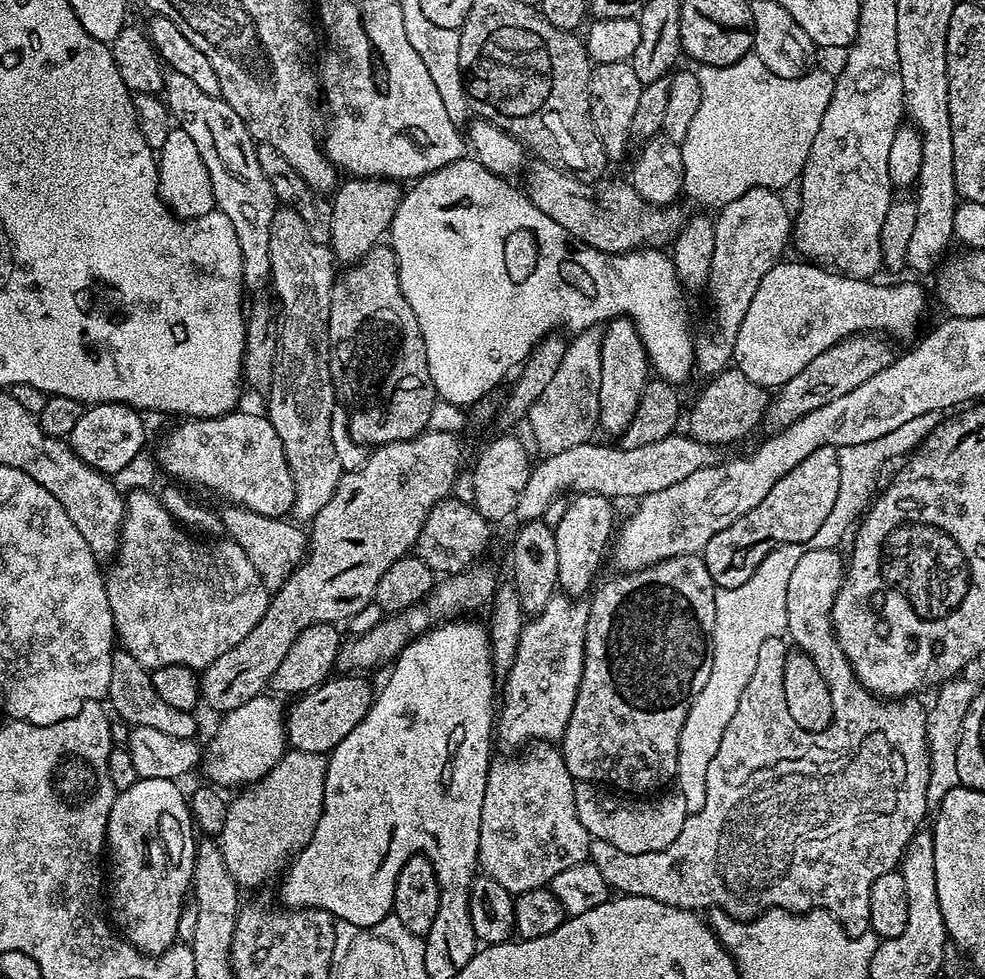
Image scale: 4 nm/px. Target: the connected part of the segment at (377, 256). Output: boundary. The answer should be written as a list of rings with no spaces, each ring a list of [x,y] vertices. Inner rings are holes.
[[[377,246],[369,250],[359,264],[345,267],[341,272],[344,273],[335,277],[332,286],[328,340],[332,344],[332,381],[336,383],[337,397],[346,409],[348,433],[352,440],[365,446],[413,440],[429,427],[431,410],[438,397],[430,378],[426,342],[418,318],[402,294],[396,253],[391,247]]]

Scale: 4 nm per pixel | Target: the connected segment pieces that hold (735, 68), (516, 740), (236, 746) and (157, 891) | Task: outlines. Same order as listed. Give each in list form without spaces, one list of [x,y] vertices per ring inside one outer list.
[[[755,54],[743,56],[730,66],[701,67],[698,75],[702,102],[698,106],[698,114],[694,114],[694,122],[690,122],[690,130],[686,130],[686,138],[680,144],[684,167],[683,195],[719,210],[734,202],[734,198],[742,198],[742,194],[752,188],[784,190],[791,180],[793,183],[804,170],[814,134],[818,134],[822,114],[826,114],[826,106],[830,106],[836,85],[833,73],[812,71],[805,71],[796,80],[778,78],[762,66]]]
[[[557,594],[520,629],[516,657],[507,673],[508,694],[502,702],[502,724],[498,726],[499,739],[501,736],[512,747],[509,749],[519,749],[523,740],[556,742],[563,737],[582,682],[588,607],[583,599]]]
[[[261,694],[250,698],[250,702],[238,706],[233,712],[223,713],[221,720],[224,721],[217,726],[208,748],[206,744],[202,758],[202,769],[213,780],[209,780],[213,785],[258,782],[289,751],[286,708],[279,702],[275,695]]]
[[[138,778],[134,786],[121,789],[115,798],[114,805],[110,810],[110,818],[107,819],[107,851],[108,851],[108,882],[110,885],[110,895],[108,902],[110,905],[110,916],[115,927],[123,934],[128,943],[134,945],[144,955],[160,955],[166,949],[172,947],[177,941],[180,928],[180,916],[186,906],[184,900],[186,892],[191,889],[193,876],[193,862],[196,860],[197,839],[195,827],[192,823],[192,814],[186,794],[180,790],[181,785],[177,781],[162,778]]]

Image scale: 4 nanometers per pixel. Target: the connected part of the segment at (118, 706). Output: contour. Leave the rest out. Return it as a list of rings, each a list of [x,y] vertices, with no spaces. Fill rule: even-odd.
[[[116,650],[112,653],[110,690],[106,700],[111,711],[115,715],[117,712],[128,726],[151,726],[154,730],[162,730],[162,734],[170,734],[175,740],[191,740],[197,735],[195,715],[192,712],[174,710],[174,706],[168,705],[160,697],[158,690],[154,690],[151,671],[143,668],[126,651]]]

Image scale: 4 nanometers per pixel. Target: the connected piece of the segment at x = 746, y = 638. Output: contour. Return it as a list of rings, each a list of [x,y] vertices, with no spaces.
[[[779,544],[742,582],[742,586],[719,589],[714,598],[714,666],[710,670],[710,678],[706,678],[706,686],[702,694],[690,706],[690,714],[682,726],[682,734],[678,738],[678,766],[675,779],[678,790],[690,806],[699,806],[706,798],[706,770],[710,770],[710,762],[714,762],[714,754],[718,754],[718,746],[722,742],[722,734],[726,734],[726,726],[730,718],[738,710],[738,702],[742,698],[742,690],[750,686],[750,678],[754,678],[754,666],[758,666],[758,650],[762,642],[771,636],[783,637],[784,631],[790,628],[786,606],[786,586],[790,586],[790,574],[798,560],[806,551],[802,544]]]

